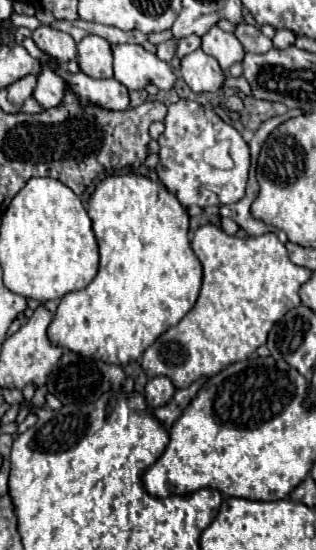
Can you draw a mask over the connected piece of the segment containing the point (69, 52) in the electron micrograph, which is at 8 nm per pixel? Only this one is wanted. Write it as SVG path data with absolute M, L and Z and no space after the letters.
M38 26L32 32L32 40L36 42L36 46L40 50L44 50L46 54L50 54L62 62L68 62L68 60L76 58L76 54L78 54L74 38L66 32L60 32L50 26Z

